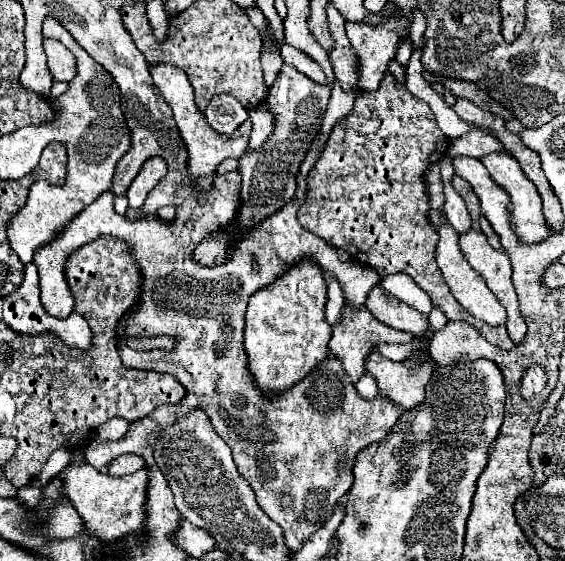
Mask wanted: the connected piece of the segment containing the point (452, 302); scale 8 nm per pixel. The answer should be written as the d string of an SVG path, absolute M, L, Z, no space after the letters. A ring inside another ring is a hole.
M381 80L377 90L361 90L357 94L353 110L333 126L325 150L307 174L307 198L297 212L297 220L303 228L317 234L327 244L349 252L353 256L353 262L375 268L381 278L395 272L409 274L417 282L417 286L431 296L433 308L441 310L447 316L447 320L465 320L473 324L493 346L511 350L515 348L515 342L507 336L507 328L483 324L477 318L473 318L467 310L463 310L459 302L453 298L449 286L445 284L439 266L435 264L435 244L439 236L437 230L433 230L427 224L429 204L423 176L429 164L445 158L447 146L449 142L445 134L439 130L429 104L415 98L405 86L397 84L397 80Z

